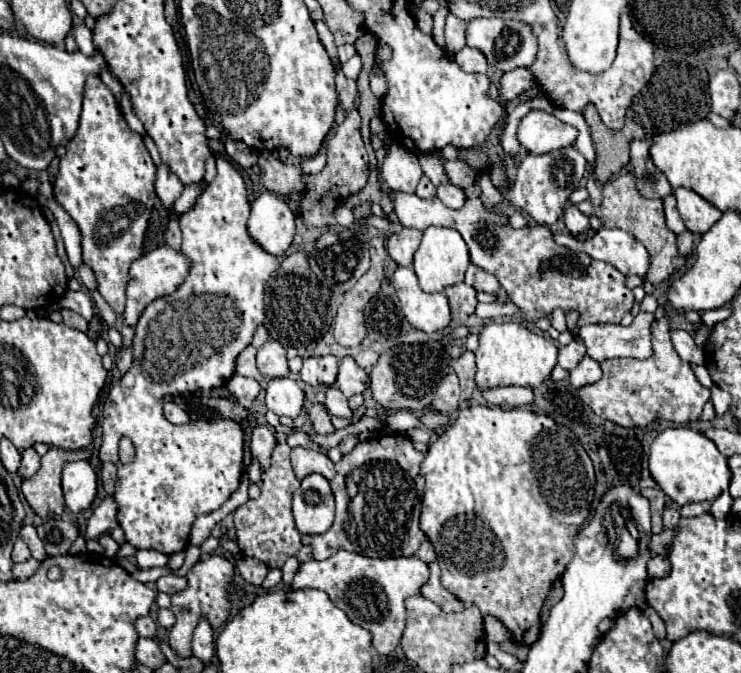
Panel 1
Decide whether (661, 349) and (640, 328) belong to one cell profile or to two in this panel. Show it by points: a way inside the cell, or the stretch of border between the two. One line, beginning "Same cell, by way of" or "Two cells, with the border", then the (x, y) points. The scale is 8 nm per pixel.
Two cells, with the border (600, 363), (602, 360), (606, 360), (606, 358), (630, 357), (640, 360), (649, 358), (652, 355), (650, 326), (655, 320)

